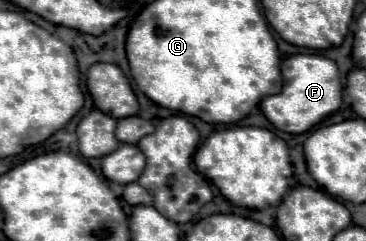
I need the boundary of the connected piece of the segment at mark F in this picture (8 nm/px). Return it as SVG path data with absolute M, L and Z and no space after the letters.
M294 54L282 60L282 92L262 98L260 108L264 116L282 132L302 134L314 128L318 122L334 114L342 104L340 72L334 60L320 54Z

